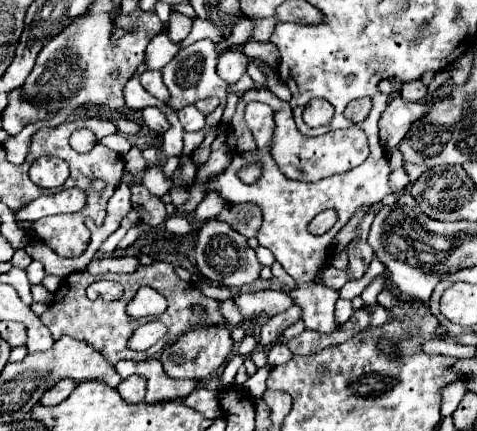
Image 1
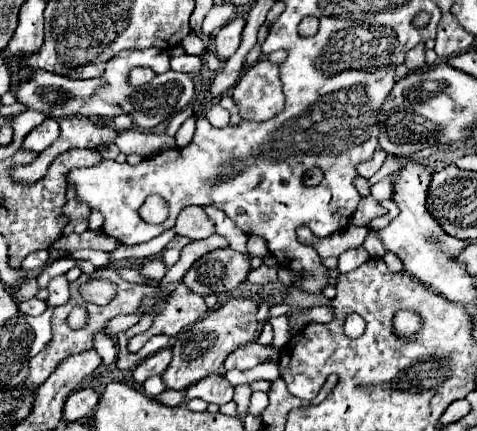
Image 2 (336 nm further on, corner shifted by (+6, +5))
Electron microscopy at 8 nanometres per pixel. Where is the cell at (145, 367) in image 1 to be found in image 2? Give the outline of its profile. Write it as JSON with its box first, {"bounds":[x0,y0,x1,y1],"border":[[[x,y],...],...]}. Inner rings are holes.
{"bounds":[141,376,165,398],"border":[[[151,376],[149,380],[145,380],[145,384],[141,384],[141,388],[143,388],[145,394],[149,394],[151,398],[155,398],[157,394],[161,394],[165,390],[165,384],[163,384],[161,376]]]}

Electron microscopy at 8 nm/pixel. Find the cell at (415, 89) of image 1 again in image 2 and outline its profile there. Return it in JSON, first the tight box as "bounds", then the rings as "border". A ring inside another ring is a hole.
{"bounds":[405,44,425,70],"border":[[[417,44],[415,48],[411,48],[405,56],[405,66],[409,70],[417,70],[417,68],[423,68],[425,66],[425,46],[423,44]]]}

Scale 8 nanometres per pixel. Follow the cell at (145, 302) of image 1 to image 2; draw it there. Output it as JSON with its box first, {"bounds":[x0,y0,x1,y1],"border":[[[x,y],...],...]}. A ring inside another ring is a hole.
{"bounds":[105,314,139,336],"border":[[[121,314],[121,316],[113,318],[113,320],[107,324],[105,332],[107,332],[109,336],[115,336],[115,334],[131,328],[131,326],[137,324],[137,322],[139,322],[139,316],[137,316],[137,314]]]}

